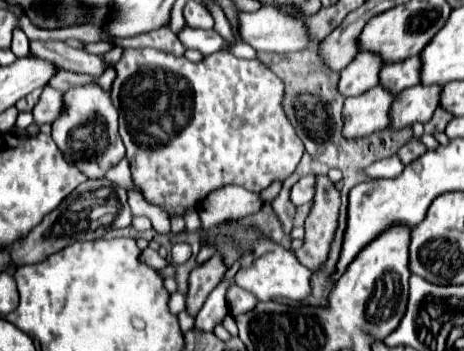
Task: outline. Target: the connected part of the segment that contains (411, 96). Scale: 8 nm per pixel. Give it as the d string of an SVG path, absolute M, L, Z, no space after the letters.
M415 85L401 91L391 109L391 127L401 129L417 121L419 123L429 121L433 111L439 107L441 87L443 85L437 85L437 87Z

